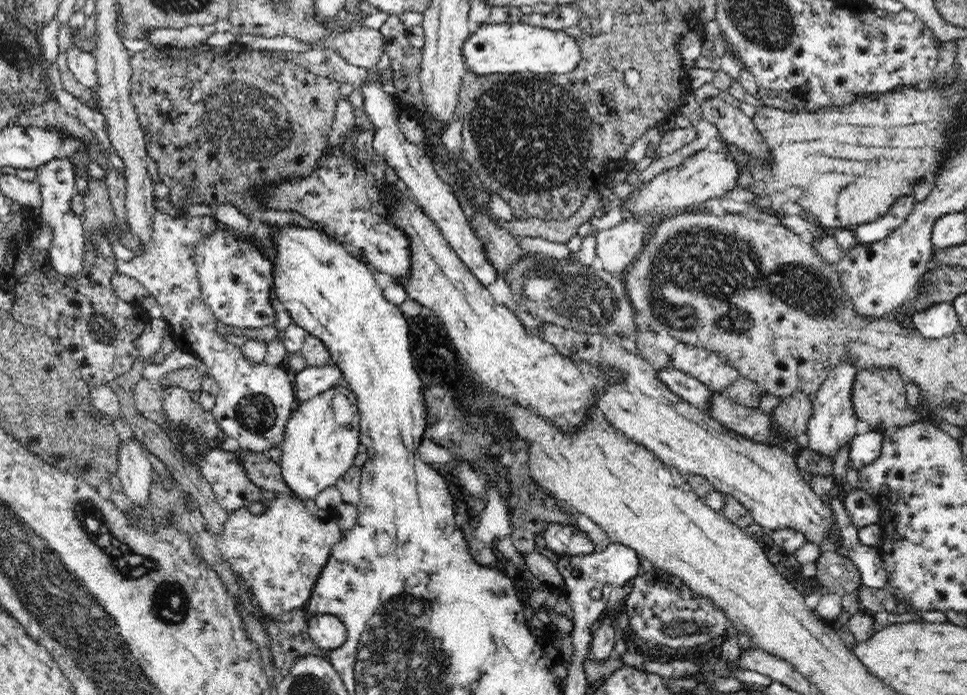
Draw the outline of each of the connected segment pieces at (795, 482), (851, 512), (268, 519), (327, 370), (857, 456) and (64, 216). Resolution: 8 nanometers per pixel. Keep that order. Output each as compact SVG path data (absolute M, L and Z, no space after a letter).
M550 323L542 324L542 331L532 330L540 335L544 340L550 341L562 354L572 356L574 360L584 358L593 362L606 362L614 364L627 372L629 378L623 385L616 385L611 389L606 388L606 392L599 400L599 408L602 408L604 417L626 436L634 442L645 446L651 453L654 453L664 464L676 467L685 475L699 474L707 478L714 486L715 490L723 493L724 496L735 497L742 503L764 529L797 528L807 534L813 544L821 545L824 542L826 528L832 519L830 506L808 486L808 483L798 475L798 469L792 455L788 455L782 447L770 445L768 443L750 440L737 432L726 428L721 422L708 416L698 407L690 404L681 396L670 390L670 387L661 379L659 371L656 370L646 359L640 355L634 355L628 351L623 351L616 345L616 341L608 339L602 335L588 335L577 333L576 331L562 329Z
M854 488L842 501L844 513L850 525L856 529L866 528L870 524L878 524L880 520L880 507L878 503L860 488Z
M271 495L260 503L266 508L261 514L250 513L247 507L230 513L224 531L216 535L216 546L258 601L258 616L270 619L306 607L343 532L332 513L318 508L315 499Z
M333 361L308 366L295 376L296 396L300 403L336 387L343 379L342 369Z
M874 429L864 434L854 435L848 444L851 448L849 466L859 469L874 462L881 455L888 432L886 429Z
M50 160L37 169L36 182L41 193L41 208L38 215L52 232L52 242L49 247L52 265L62 272L62 275L74 275L82 267L82 250L84 246L83 219L72 211L72 194L76 189L76 166L71 160Z

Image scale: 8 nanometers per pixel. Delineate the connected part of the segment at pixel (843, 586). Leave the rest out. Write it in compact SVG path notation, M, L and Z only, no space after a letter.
M822 552L817 559L816 571L819 584L840 597L858 592L864 585L854 561L840 552Z

